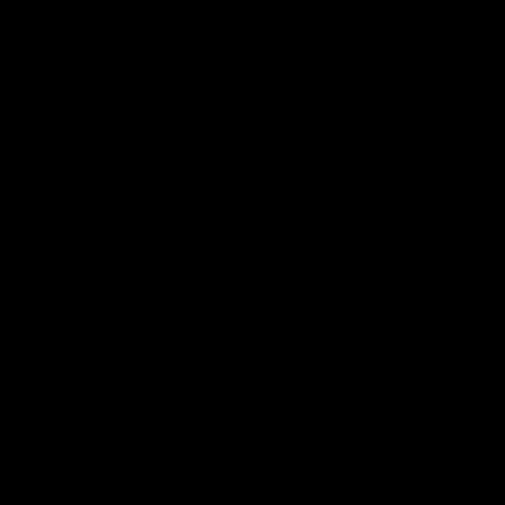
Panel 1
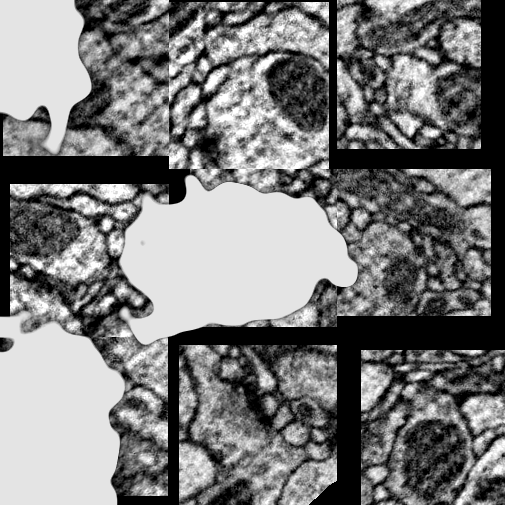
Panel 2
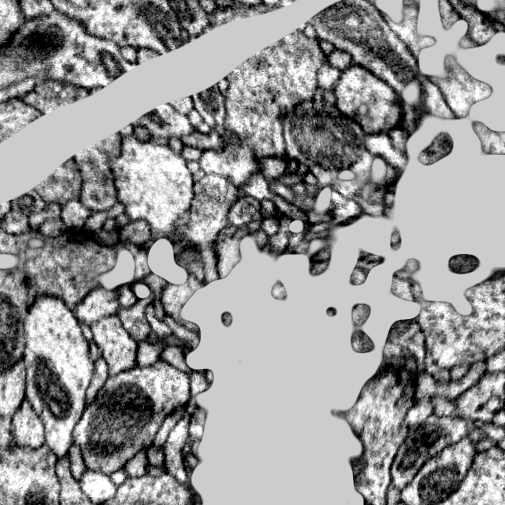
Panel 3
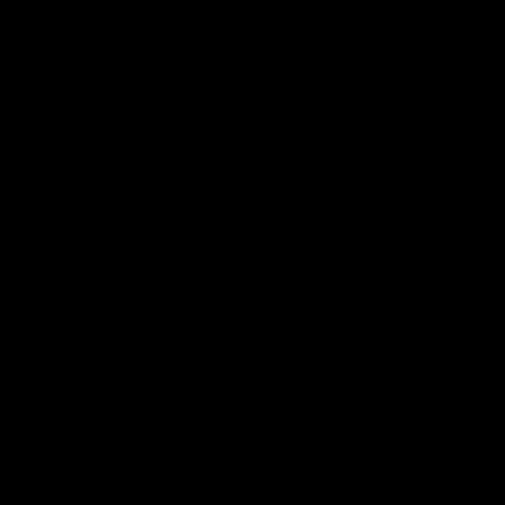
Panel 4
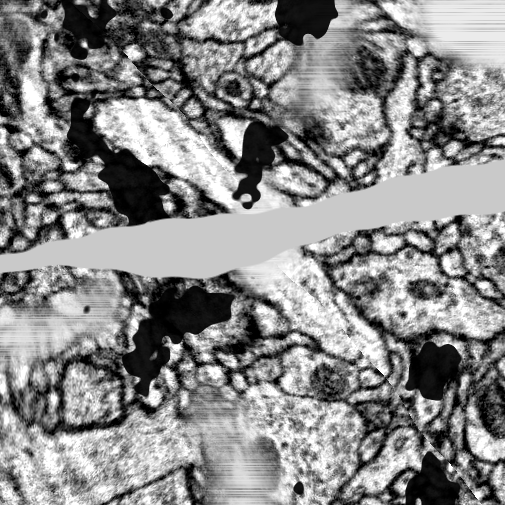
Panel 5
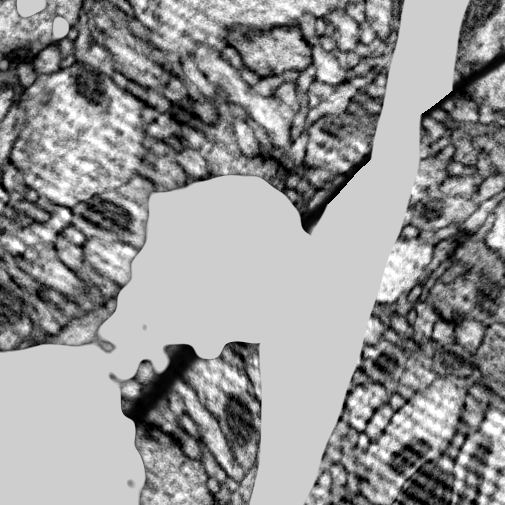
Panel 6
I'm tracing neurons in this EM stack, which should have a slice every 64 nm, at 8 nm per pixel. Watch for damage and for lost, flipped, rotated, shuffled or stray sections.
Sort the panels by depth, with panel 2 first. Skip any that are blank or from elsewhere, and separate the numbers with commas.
2, 3, 5, 6

